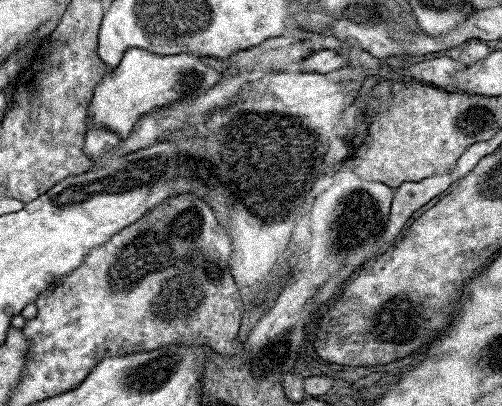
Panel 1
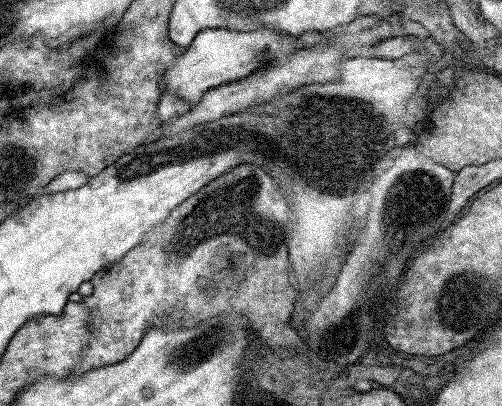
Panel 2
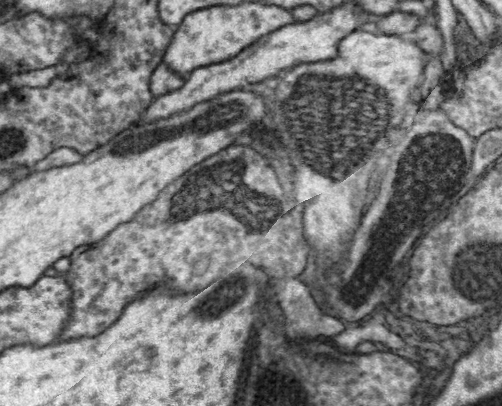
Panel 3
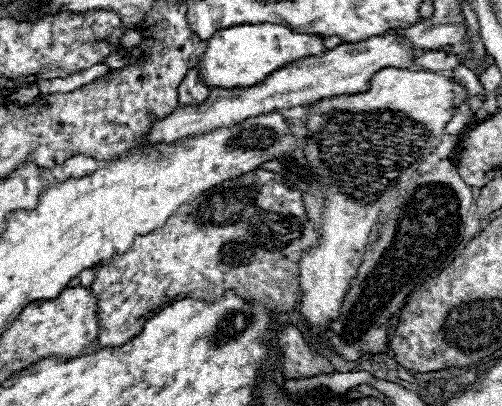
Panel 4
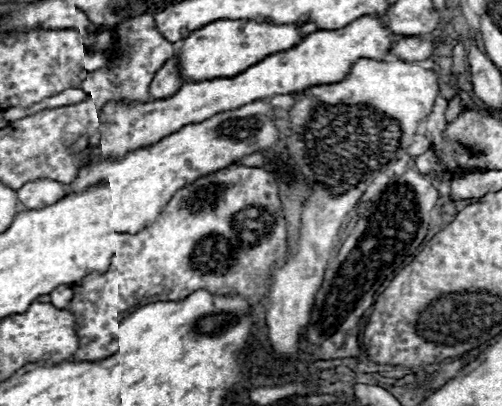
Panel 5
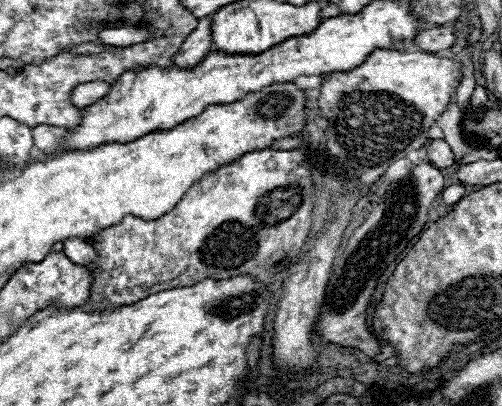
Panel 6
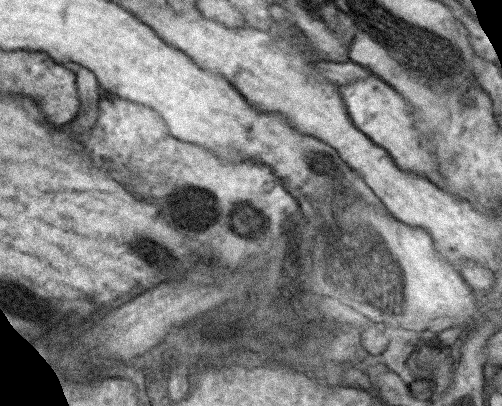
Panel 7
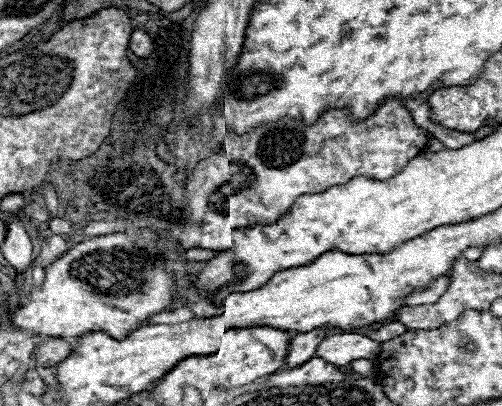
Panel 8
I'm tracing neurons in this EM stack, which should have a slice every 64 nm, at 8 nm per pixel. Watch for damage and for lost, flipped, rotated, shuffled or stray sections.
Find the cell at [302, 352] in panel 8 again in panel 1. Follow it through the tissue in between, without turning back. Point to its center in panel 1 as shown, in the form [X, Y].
[99, 144]

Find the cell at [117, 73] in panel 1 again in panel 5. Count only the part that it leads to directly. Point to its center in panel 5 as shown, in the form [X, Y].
[222, 49]

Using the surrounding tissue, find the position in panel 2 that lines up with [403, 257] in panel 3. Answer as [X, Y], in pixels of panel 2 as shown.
[390, 292]

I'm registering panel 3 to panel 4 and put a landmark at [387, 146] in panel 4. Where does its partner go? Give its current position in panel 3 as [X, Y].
[361, 115]

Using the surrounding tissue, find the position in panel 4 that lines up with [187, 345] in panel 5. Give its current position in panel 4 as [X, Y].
[223, 339]

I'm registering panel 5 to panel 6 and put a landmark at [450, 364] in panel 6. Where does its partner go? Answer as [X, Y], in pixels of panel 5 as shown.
[436, 381]

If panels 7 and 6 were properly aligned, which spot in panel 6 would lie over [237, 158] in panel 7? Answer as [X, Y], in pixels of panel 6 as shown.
[220, 175]

